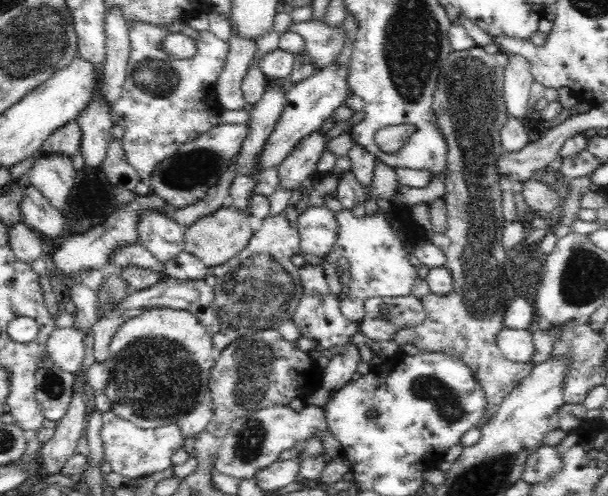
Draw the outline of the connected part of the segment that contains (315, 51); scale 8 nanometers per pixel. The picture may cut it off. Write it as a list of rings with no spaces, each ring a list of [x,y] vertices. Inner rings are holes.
[[[323,19],[291,23],[285,31],[303,38],[304,52],[313,63],[313,73],[331,67],[345,43],[345,30],[329,27]]]

